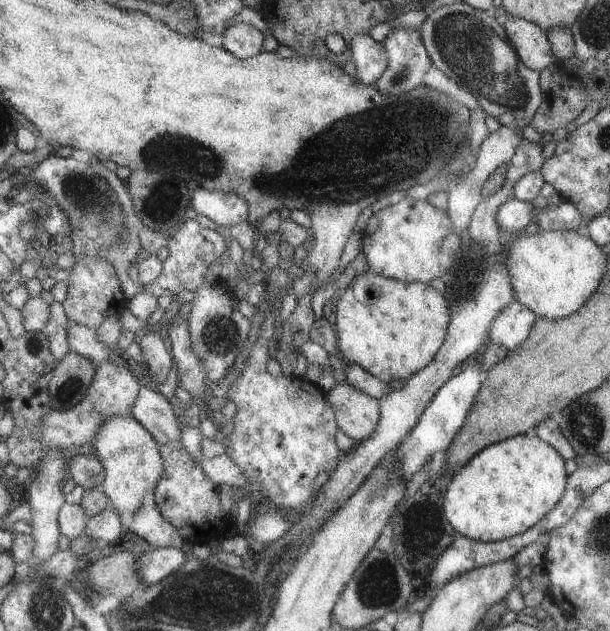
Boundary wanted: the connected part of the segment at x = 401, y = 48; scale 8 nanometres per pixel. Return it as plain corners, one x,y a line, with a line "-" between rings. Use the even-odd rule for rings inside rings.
391,24
391,26
391,32
382,42
388,54
388,67
376,82
375,89
387,96
399,96
399,94
403,96
403,94
409,94
419,84
423,84
423,76
432,67
432,62
422,43
419,29
405,29
398,27
397,24

